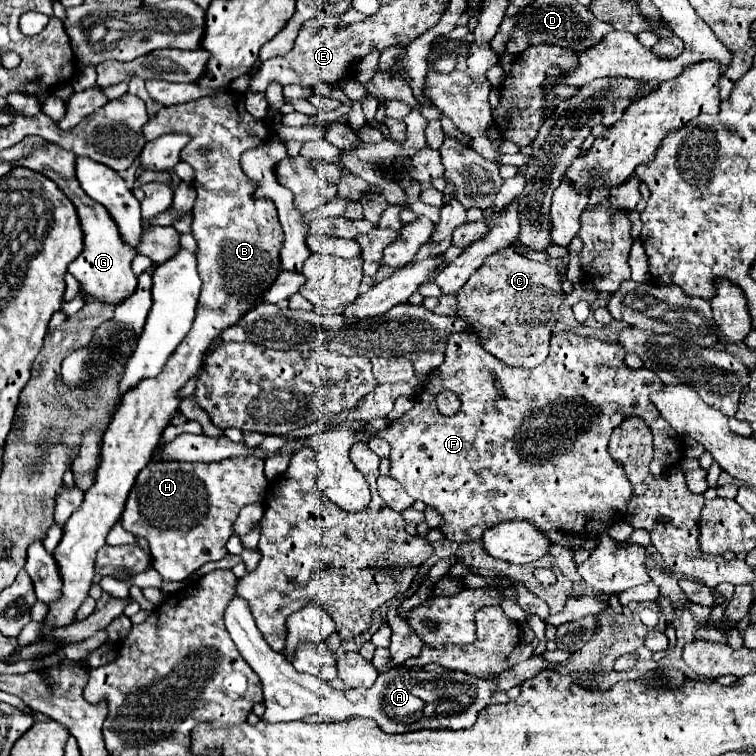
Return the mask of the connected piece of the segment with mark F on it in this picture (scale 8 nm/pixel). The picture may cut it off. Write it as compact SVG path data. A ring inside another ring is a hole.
M457 332L453 336L449 336L449 342L447 342L447 350L445 350L445 362L435 370L431 372L429 380L427 380L427 386L425 386L425 392L417 394L415 400L413 400L413 408L403 414L399 420L391 422L385 430L385 438L391 446L391 476L407 490L407 494L415 500L423 500L427 506L435 508L441 518L443 518L443 524L439 526L439 530L445 534L447 540L455 540L455 542L467 542L467 540L481 540L483 538L483 532L487 528L493 528L493 524L499 524L503 520L513 520L513 518L527 518L531 520L533 524L537 524L537 528L541 528L543 532L549 532L549 530L557 530L557 532L567 532L567 534L577 534L577 536L593 536L597 546L595 550L591 552L591 556L577 566L577 572L581 574L581 578L599 594L621 594L625 590L631 590L639 584L647 584L651 582L651 576L647 574L647 568L643 564L643 556L645 556L645 548L637 546L637 544L629 544L627 548L621 548L619 542L615 542L607 530L613 522L617 520L623 520L627 516L627 502L631 500L633 496L633 486L623 470L623 466L611 458L609 454L609 436L611 432L615 430L615 424L623 422L625 418L629 416L639 416L647 422L647 426L657 426L653 428L653 448L655 448L655 458L651 462L651 474L653 476L659 476L663 474L665 468L669 468L669 464L673 464L673 460L677 458L677 454L681 454L681 440L679 440L679 434L667 426L667 420L657 412L657 406L649 400L649 396L653 392L659 392L661 388L665 388L665 384L657 378L657 374L653 370L647 370L647 368L639 368L639 370L629 370L623 362L625 358L625 350L619 346L619 344L613 344L613 342L603 342L603 340L595 340L595 338L587 338L587 336L579 336L579 334L573 334L573 332L559 332L559 334L553 334L551 336L551 350L549 350L549 356L543 364L539 364L537 368L513 368L513 366L507 366L505 362L501 362L499 358L491 356L483 346L481 342L477 340L475 334L471 332ZM443 390L451 390L459 402L461 402L461 408L457 414L453 416L443 416L439 410L437 410L437 404L435 404L435 396Z

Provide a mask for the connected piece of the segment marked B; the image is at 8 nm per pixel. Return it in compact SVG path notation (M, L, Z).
M223 90L187 104L161 108L157 116L143 126L147 140L175 132L185 132L191 136L189 144L181 150L181 160L187 162L195 172L193 188L197 192L197 200L193 206L193 236L197 240L197 268L203 280L197 316L193 328L177 346L177 352L169 356L161 374L143 380L137 384L137 388L127 392L121 398L109 428L105 430L95 484L89 488L89 492L85 492L81 508L67 520L63 528L63 540L53 552L63 576L63 594L61 604L57 604L57 608L53 608L53 612L47 616L51 628L39 634L39 638L49 636L53 628L71 624L75 620L77 608L89 596L95 576L97 552L105 546L109 530L121 520L127 494L135 484L137 474L151 462L163 430L171 424L171 418L181 404L179 390L191 376L197 374L207 346L225 328L233 326L247 310L251 310L257 302L257 296L261 296L261 288L267 288L269 282L277 278L279 248L283 244L277 208L273 200L253 196L257 182L249 180L249 176L245 176L241 170L241 154L249 148L269 142L273 136L271 124L247 112L243 94Z

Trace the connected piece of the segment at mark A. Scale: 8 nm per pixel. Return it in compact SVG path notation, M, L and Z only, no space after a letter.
M239 596L231 600L225 612L225 626L235 646L239 648L241 656L247 660L247 664L251 664L251 668L261 678L263 694L265 694L263 704L267 708L263 720L269 722L303 720L305 716L327 716L335 722L341 722L347 720L349 716L363 716L375 720L379 728L389 734L401 734L407 730L425 730L425 728L463 730L473 726L477 714L489 706L493 688L509 690L517 684L523 684L527 678L533 678L547 670L555 670L559 666L557 662L545 660L541 654L533 654L531 658L519 662L509 672L505 672L505 676L501 676L497 684L493 684L493 680L481 680L451 670L425 672L425 670L391 668L389 672L379 674L371 688L353 688L349 692L341 692L341 690L333 690L321 678L297 672L283 652L273 652L265 642L265 638L261 636L261 632L257 630L249 606Z

